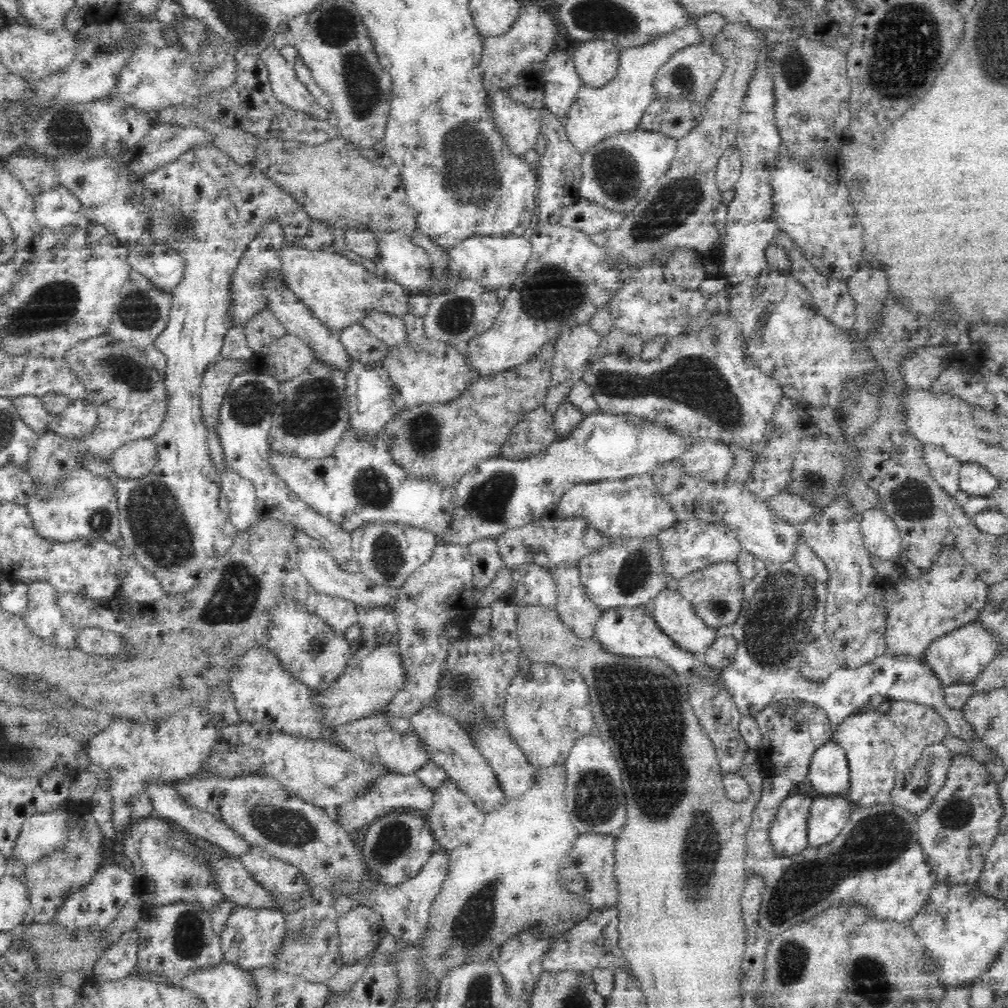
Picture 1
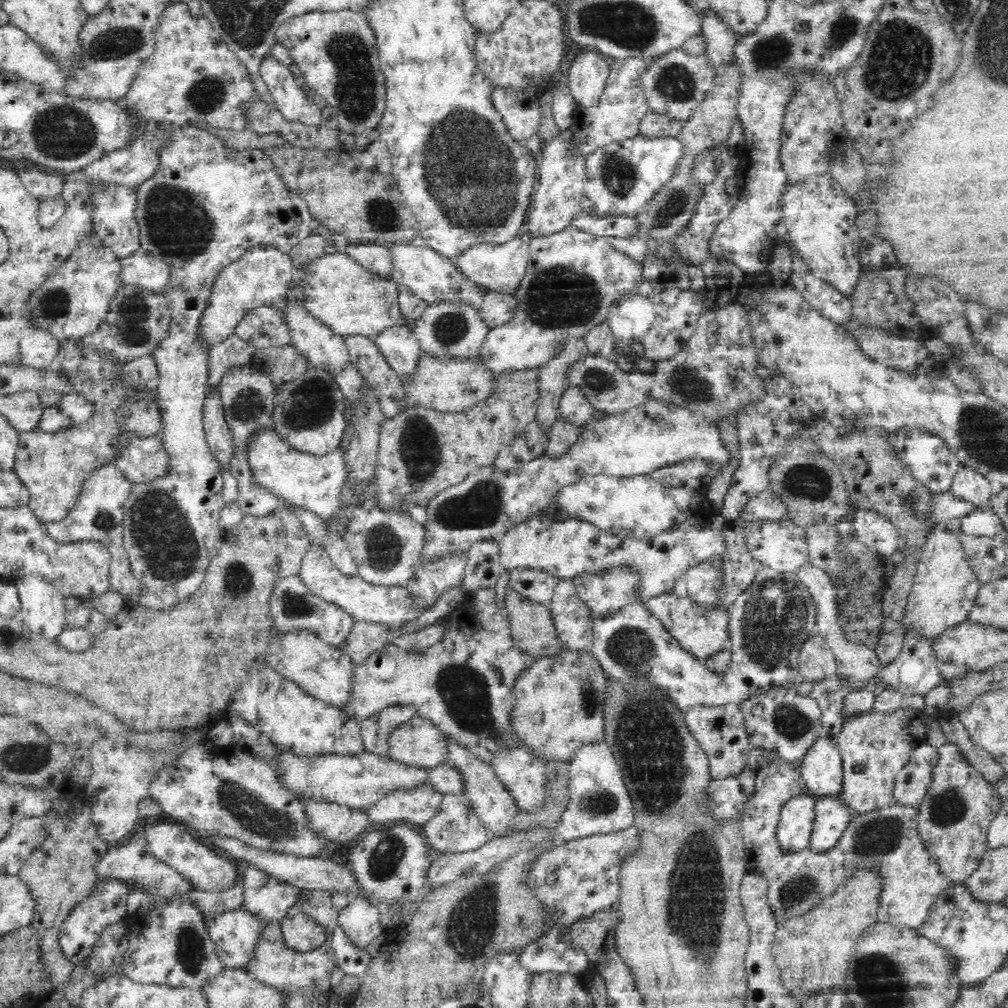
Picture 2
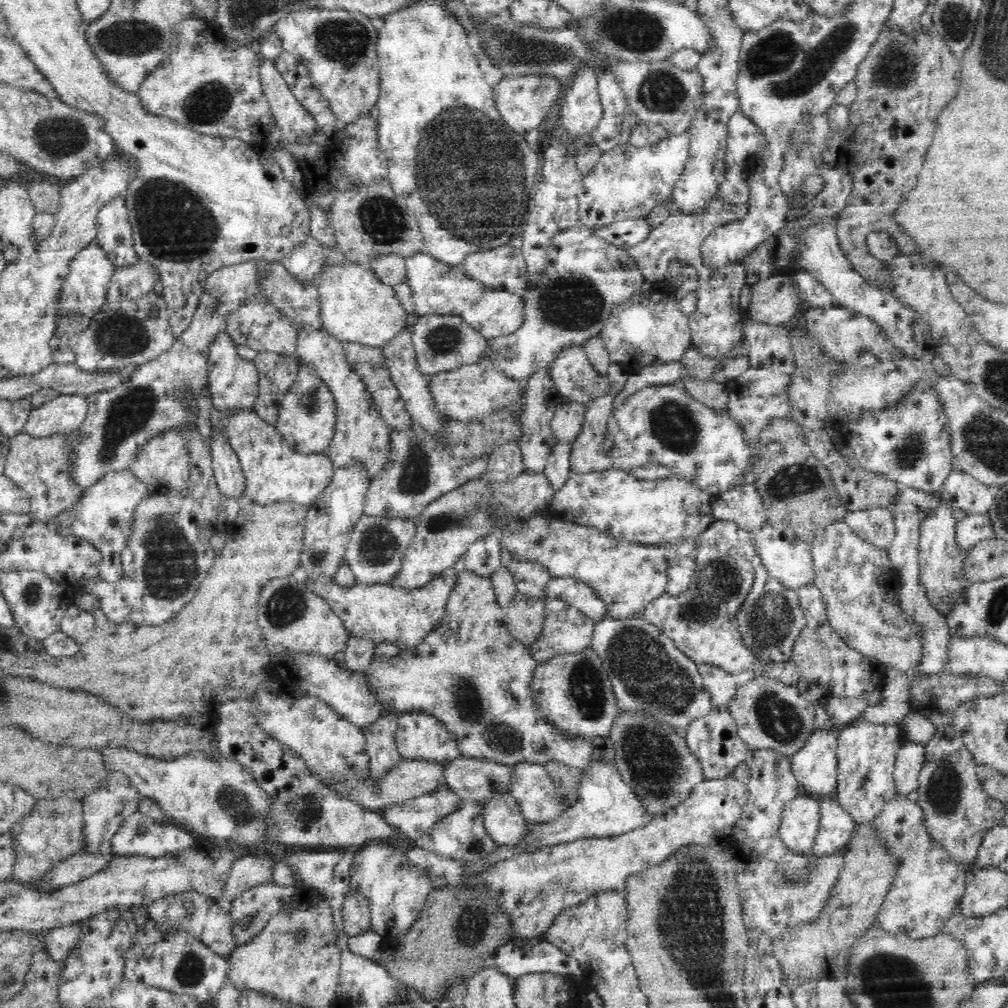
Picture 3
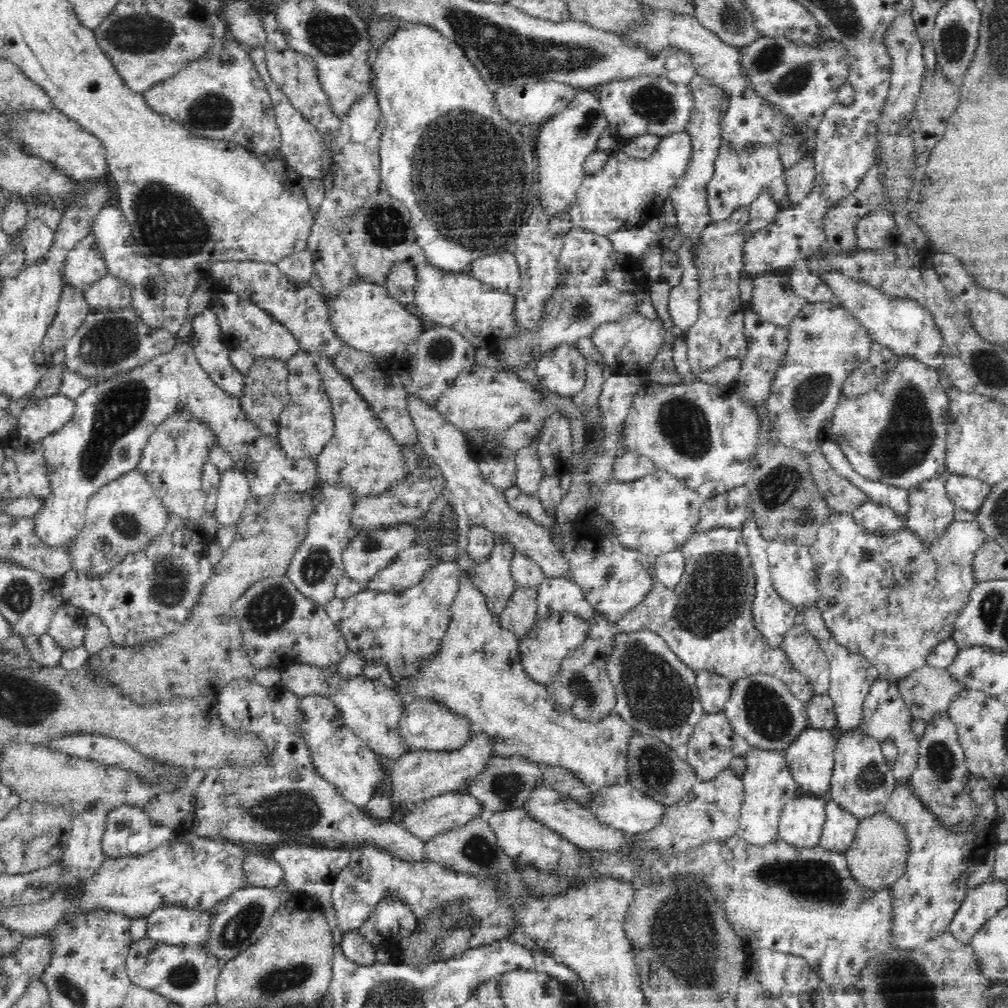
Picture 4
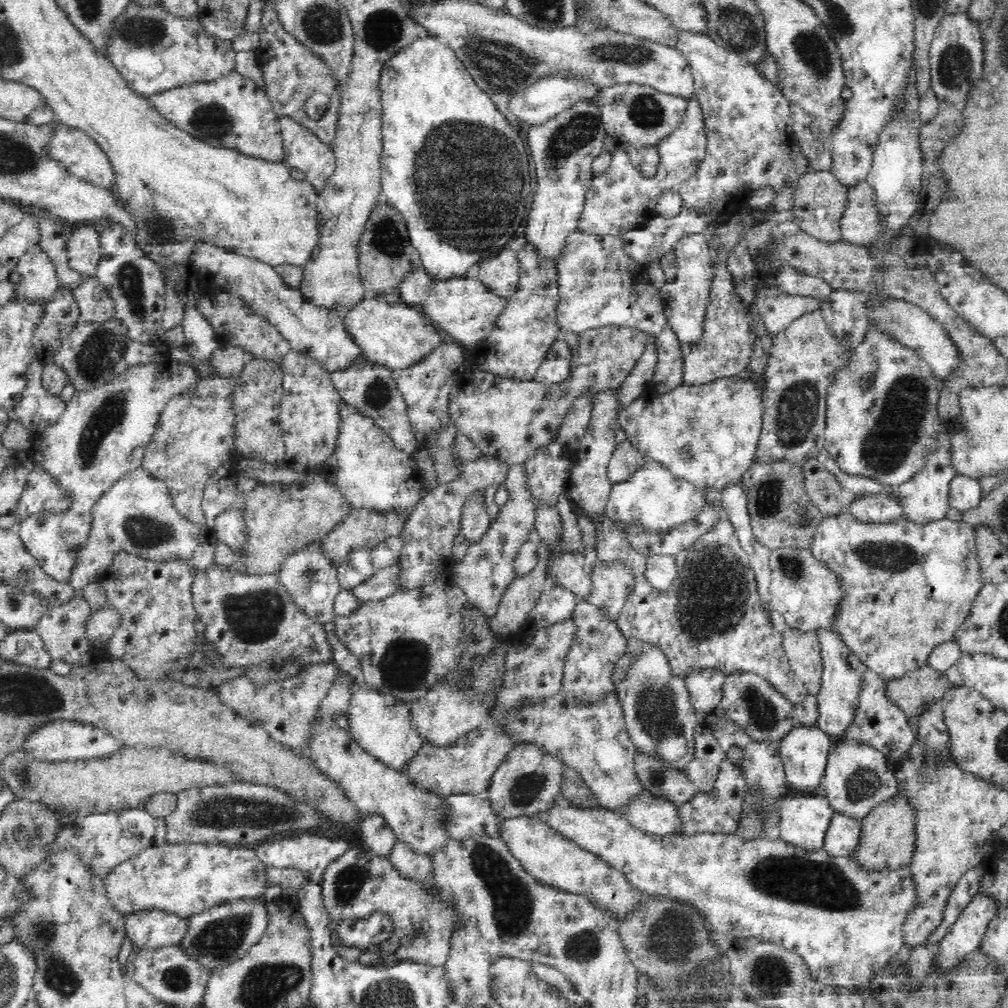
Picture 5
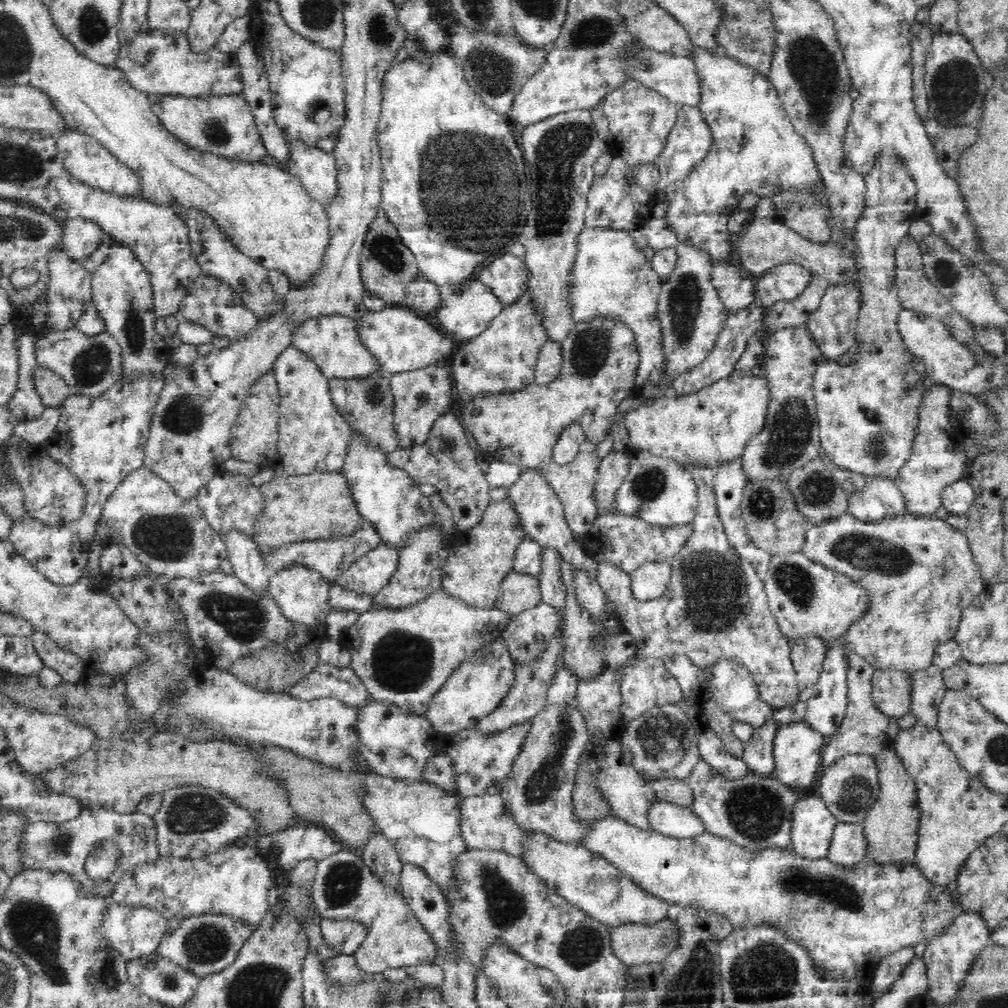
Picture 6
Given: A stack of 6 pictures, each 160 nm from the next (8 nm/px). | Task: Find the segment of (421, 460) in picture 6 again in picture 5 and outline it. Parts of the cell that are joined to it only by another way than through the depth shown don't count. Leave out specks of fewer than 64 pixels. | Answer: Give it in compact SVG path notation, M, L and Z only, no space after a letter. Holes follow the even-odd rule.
M484 491L472 492L462 508L463 537L471 544L480 542L491 528L491 520L484 503Z

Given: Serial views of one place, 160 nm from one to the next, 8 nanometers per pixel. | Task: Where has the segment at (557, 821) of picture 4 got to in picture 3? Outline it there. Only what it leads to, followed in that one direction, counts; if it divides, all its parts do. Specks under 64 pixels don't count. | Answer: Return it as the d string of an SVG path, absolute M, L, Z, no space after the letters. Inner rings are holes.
M518 762L510 773L510 794L528 823L545 823L561 815L568 806L556 793L555 785L544 765Z

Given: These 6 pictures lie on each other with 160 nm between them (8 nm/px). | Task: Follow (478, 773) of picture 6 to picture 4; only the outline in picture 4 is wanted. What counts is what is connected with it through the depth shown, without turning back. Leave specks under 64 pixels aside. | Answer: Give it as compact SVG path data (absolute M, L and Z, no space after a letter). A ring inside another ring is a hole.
M470 737L461 750L452 753L436 753L430 751L410 752L395 760L391 779L392 805L416 804L421 801L447 794L448 792L462 791L466 786L465 780L484 770L486 762L492 758L492 745L486 737Z

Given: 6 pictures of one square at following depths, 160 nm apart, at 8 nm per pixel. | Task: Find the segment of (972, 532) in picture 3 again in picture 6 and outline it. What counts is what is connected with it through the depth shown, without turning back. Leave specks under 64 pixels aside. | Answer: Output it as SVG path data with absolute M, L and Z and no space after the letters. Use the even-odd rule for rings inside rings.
M908 511L893 517L887 517L884 521L878 523L861 522L849 512L841 514L837 516L837 518L810 527L808 532L806 532L806 542L802 551L804 551L804 554L806 554L809 559L823 564L826 568L837 570L847 577L850 577L852 581L856 582L857 585L861 586L867 593L869 601L867 602L866 612L846 629L841 640L845 643L847 650L851 650L854 654L861 656L863 660L877 670L896 669L898 671L916 672L932 665L936 647L955 638L964 610L972 606L972 602L982 594L986 585L984 579L981 577L981 570L979 569L978 563L972 554L972 549L970 549L970 545L968 544L968 537L963 531L952 527L947 520L932 519L924 515L914 515Z

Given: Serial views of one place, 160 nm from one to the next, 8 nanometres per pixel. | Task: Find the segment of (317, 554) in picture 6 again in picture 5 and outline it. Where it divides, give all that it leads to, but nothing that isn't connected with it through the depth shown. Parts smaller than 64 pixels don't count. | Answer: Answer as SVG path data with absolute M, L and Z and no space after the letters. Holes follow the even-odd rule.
M350 509L342 522L325 536L326 555L338 565L339 560L356 547L370 547L390 535L400 535L406 511Z

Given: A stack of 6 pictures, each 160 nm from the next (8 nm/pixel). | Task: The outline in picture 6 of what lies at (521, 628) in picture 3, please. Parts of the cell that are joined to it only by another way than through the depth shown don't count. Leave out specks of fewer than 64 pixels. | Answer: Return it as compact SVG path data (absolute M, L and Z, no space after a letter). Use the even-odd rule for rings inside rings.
M514 569L502 580L499 591L495 609L501 610L508 622L512 616L518 616L541 603L539 577L520 574Z

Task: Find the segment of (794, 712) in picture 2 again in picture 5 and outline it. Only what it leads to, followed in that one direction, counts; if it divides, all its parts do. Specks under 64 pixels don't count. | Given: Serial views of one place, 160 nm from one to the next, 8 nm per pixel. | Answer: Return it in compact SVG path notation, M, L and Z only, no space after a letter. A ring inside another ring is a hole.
M734 673L726 676L721 702L724 716L750 737L751 742L780 742L798 725L794 717L794 703L784 697L768 679L756 673Z

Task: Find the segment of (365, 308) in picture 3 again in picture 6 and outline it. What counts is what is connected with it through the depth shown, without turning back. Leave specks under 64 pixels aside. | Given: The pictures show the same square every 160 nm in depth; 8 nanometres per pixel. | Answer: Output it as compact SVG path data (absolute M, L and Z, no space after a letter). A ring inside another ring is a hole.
M392 305L383 310L367 310L366 314L354 319L354 327L362 344L378 363L379 372L389 376L418 370L420 367L430 366L452 356L453 341L442 335L426 320L418 318L414 311L404 310L402 305Z

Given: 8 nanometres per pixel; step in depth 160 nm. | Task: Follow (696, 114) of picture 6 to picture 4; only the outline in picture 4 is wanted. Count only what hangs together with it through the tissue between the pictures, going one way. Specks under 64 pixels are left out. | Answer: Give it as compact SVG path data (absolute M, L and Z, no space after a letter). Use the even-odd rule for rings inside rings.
M686 131L664 135L660 144L648 158L632 158L622 150L609 152L608 162L597 172L585 175L575 194L575 202L569 208L574 227L584 229L599 235L634 223L646 222L646 219L656 217L664 206L670 189L686 172L691 155L691 138Z

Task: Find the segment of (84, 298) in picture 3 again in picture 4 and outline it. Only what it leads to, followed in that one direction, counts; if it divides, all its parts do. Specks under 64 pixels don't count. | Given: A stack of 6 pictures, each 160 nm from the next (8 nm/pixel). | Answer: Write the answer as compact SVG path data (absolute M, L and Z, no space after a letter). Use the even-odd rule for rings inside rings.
M90 232L82 238L66 260L63 275L65 283L83 295L91 285L98 283L108 274L108 265L101 248L98 247L94 233Z

